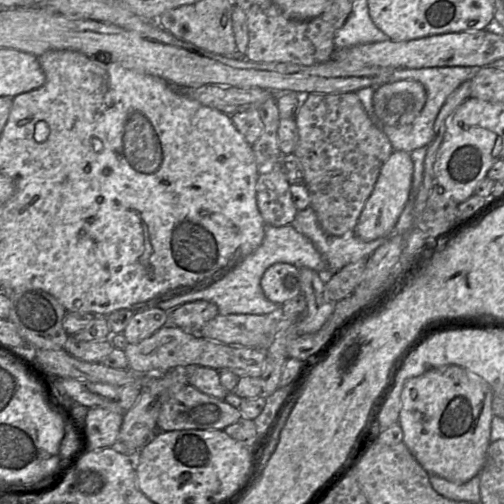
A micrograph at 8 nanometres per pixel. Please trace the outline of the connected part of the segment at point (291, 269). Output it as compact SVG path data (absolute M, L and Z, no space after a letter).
M289 263L271 265L261 278L261 288L268 300L284 304L301 293L300 269Z

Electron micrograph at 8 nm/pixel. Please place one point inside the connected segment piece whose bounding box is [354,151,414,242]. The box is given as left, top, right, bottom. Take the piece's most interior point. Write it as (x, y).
(390, 194)

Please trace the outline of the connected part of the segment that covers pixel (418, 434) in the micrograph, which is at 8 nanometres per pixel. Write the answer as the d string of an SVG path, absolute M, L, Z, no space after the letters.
M459 366L428 370L405 382L400 395L401 409L397 423L402 428L403 443L428 474L454 483L465 483L480 474L490 443L492 396L493 391L483 378Z

